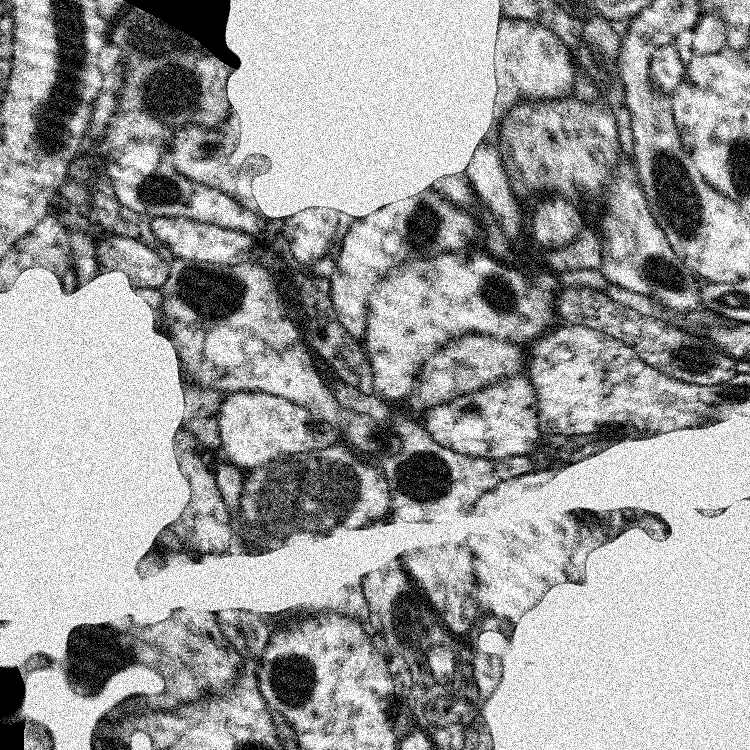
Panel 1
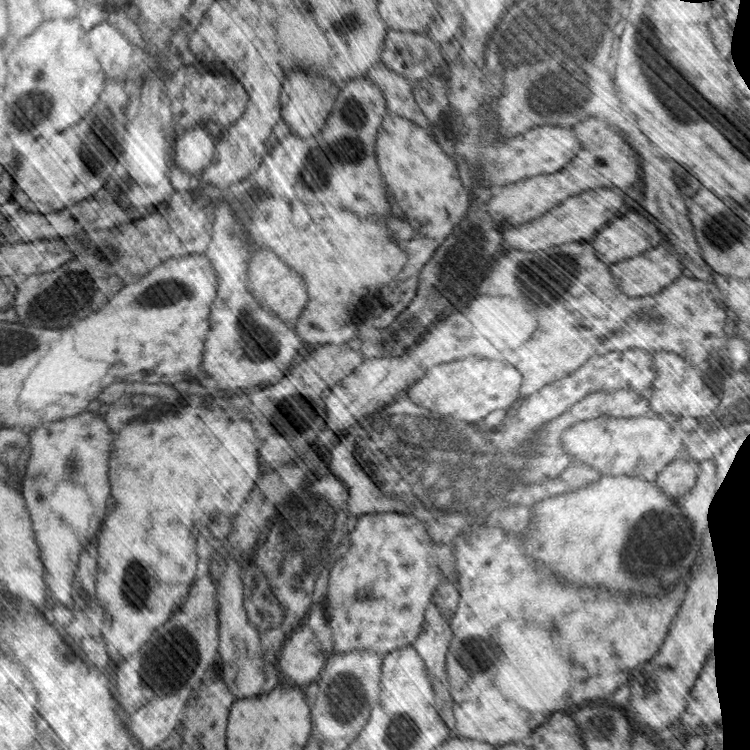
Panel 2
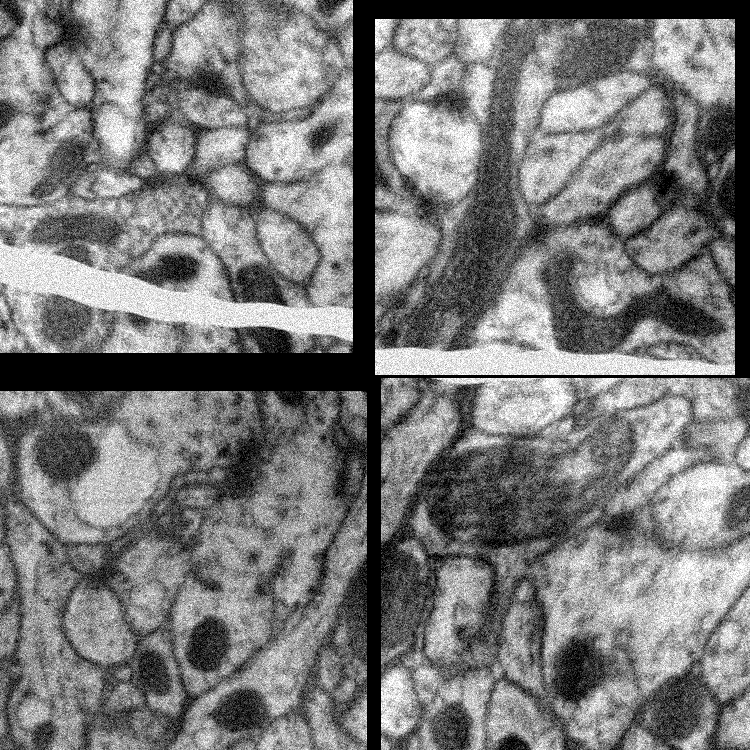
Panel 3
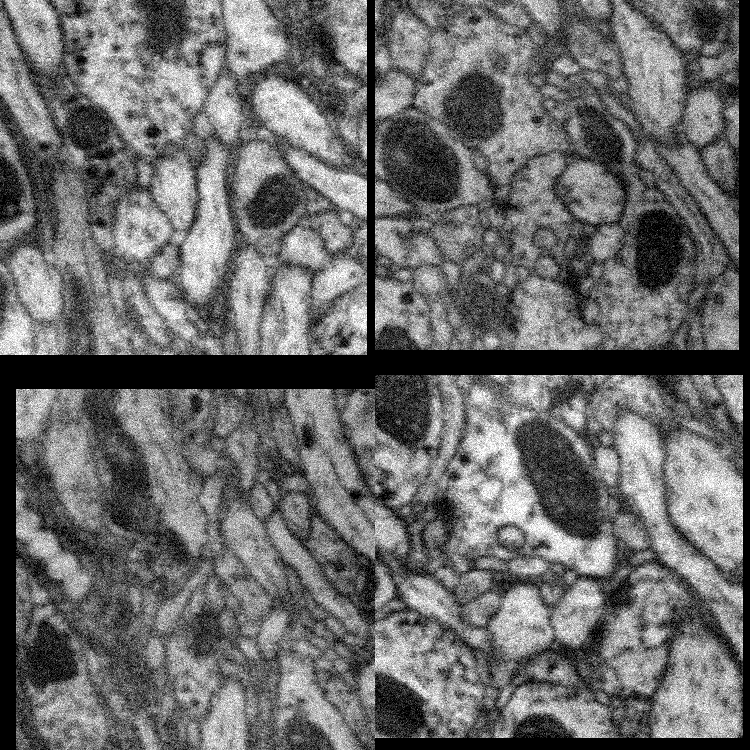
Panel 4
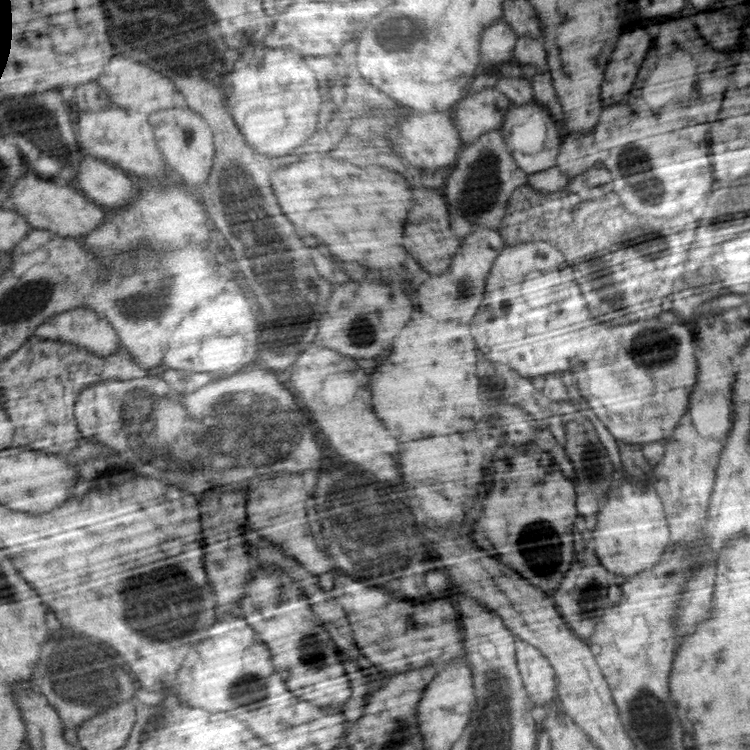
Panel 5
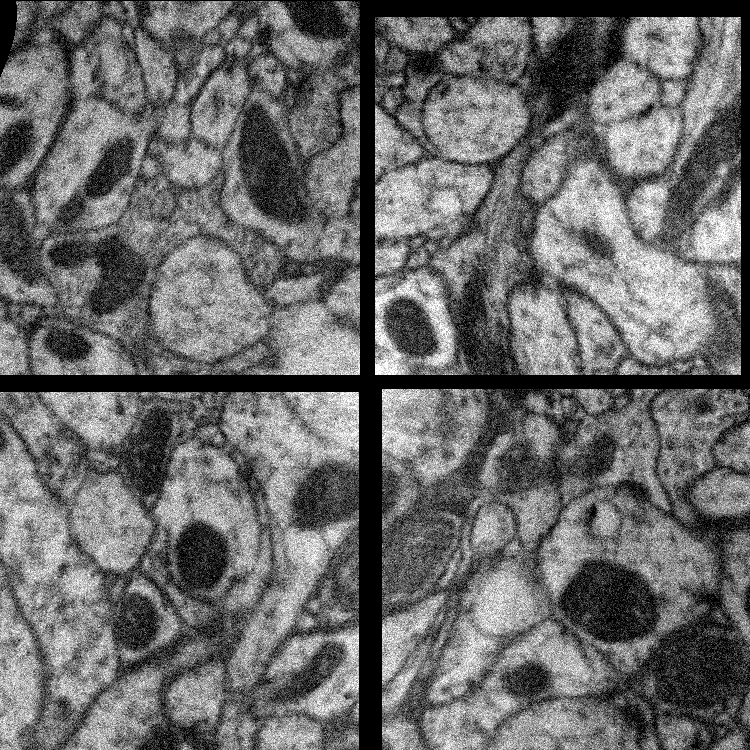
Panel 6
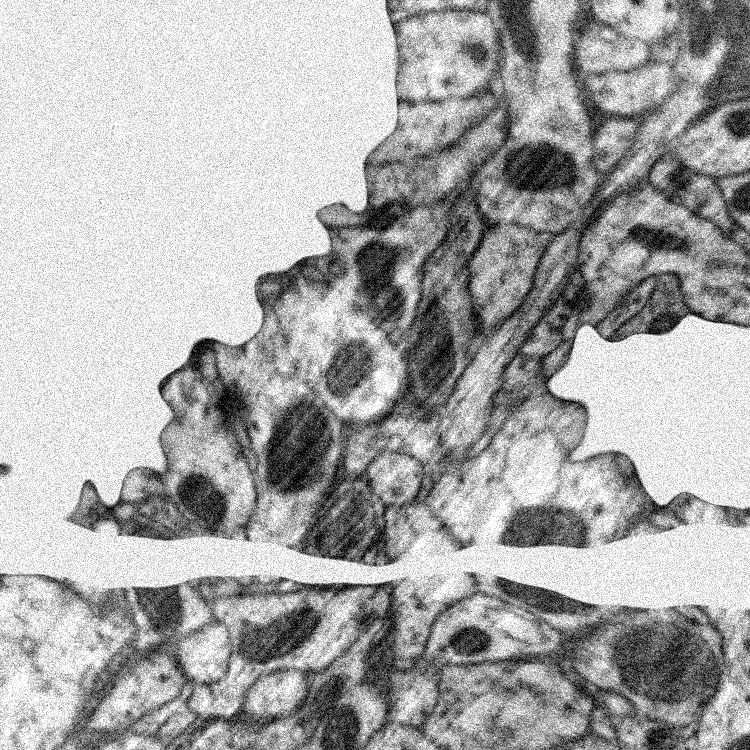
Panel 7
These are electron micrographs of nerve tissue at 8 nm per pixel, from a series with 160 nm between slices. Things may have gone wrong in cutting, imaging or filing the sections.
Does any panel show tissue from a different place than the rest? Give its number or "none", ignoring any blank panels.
4

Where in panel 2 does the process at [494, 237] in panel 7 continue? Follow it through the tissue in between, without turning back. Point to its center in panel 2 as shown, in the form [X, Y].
[468, 387]

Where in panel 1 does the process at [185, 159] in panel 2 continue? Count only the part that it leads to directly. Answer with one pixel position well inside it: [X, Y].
[554, 223]

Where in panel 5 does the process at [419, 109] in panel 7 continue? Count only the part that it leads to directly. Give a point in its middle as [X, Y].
[361, 209]

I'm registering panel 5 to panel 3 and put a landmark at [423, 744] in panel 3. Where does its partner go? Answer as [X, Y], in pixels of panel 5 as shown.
[347, 676]

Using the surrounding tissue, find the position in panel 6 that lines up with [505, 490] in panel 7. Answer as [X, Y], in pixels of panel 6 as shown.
[580, 537]

